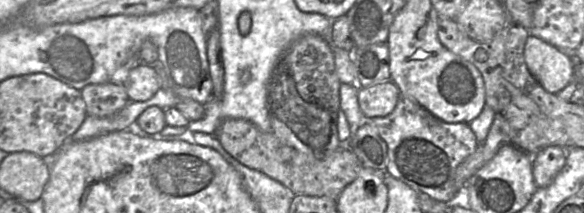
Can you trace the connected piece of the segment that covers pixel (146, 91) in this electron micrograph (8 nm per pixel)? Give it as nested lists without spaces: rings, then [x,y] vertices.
[[[134,65],[124,83],[130,101],[146,101],[159,90],[159,76],[153,65]]]

